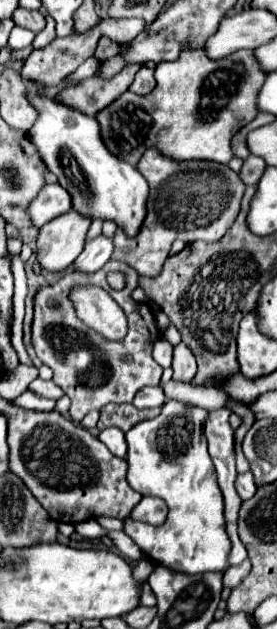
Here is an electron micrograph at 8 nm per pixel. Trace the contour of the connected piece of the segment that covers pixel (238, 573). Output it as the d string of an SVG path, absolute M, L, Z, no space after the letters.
M245 559L241 565L230 567L223 576L223 586L224 587L235 587L235 585L239 585L245 577L247 577L247 573L251 571L251 561L249 559Z

